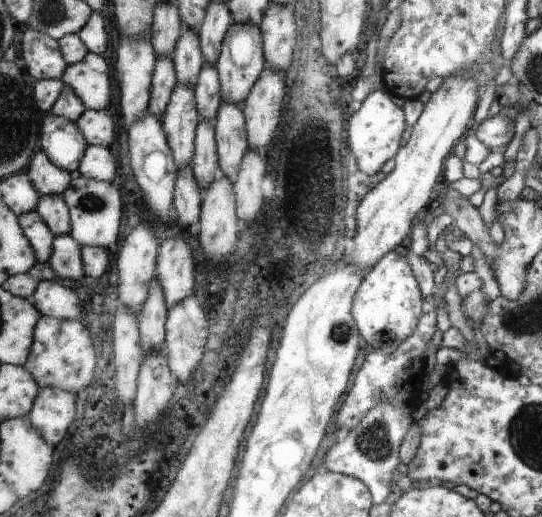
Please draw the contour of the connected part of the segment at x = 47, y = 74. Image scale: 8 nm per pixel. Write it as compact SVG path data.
M24 28L21 62L35 81L42 79L61 80L68 70L62 56L60 42L45 32Z

